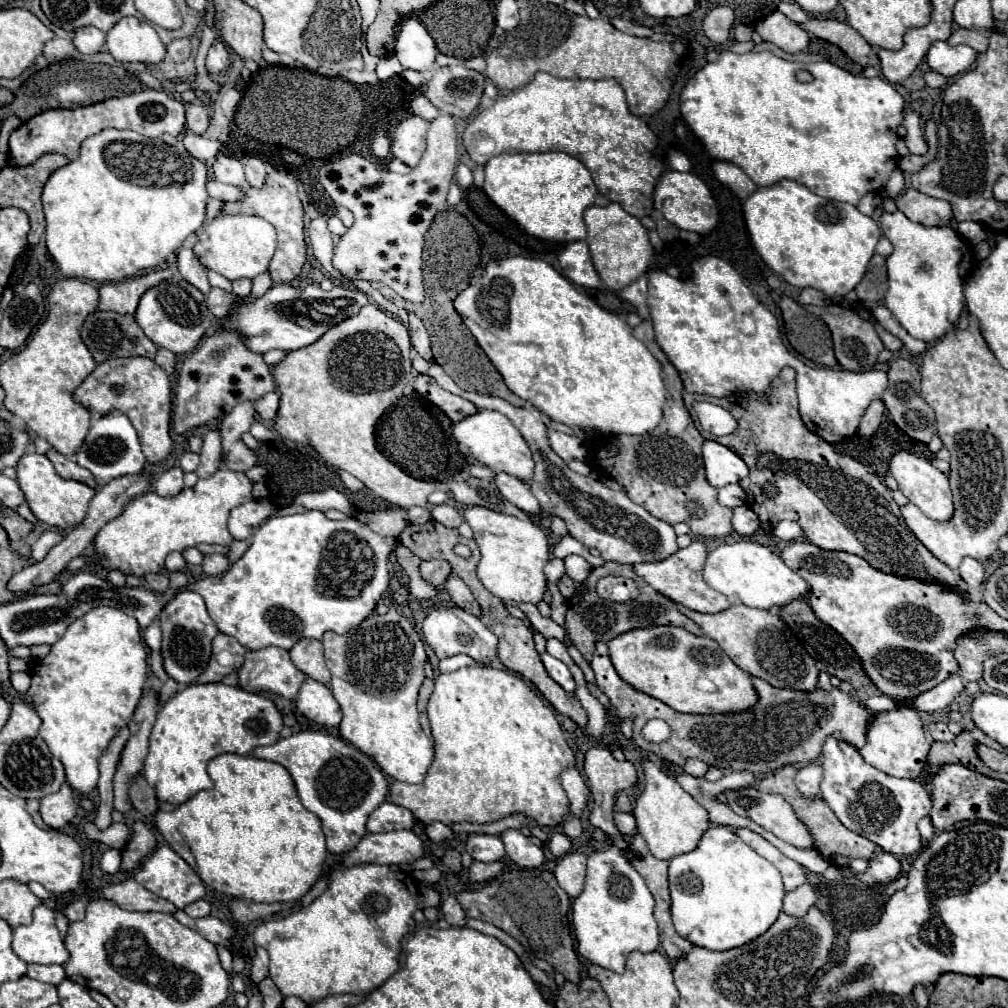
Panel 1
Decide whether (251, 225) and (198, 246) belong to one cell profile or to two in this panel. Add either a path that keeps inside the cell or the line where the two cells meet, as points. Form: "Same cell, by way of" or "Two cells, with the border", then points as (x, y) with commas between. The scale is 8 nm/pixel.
Same cell, by way of (218, 245)

